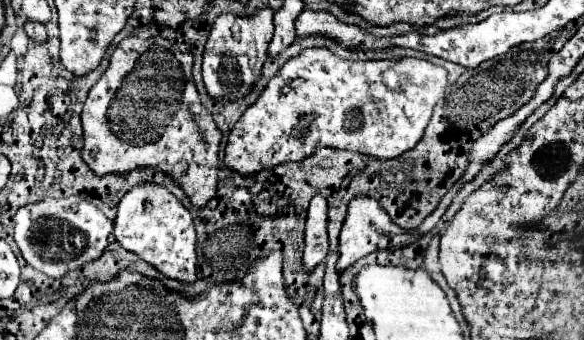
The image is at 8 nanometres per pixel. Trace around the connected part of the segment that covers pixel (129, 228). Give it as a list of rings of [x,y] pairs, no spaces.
[[[136,185],[132,191],[128,191],[120,203],[118,203],[118,217],[114,223],[114,235],[118,239],[118,243],[126,249],[136,253],[142,261],[150,263],[156,271],[160,271],[164,277],[176,279],[180,283],[192,285],[196,281],[196,231],[194,231],[194,223],[192,223],[192,215],[188,213],[188,209],[172,195],[168,193],[164,187],[160,185]]]

